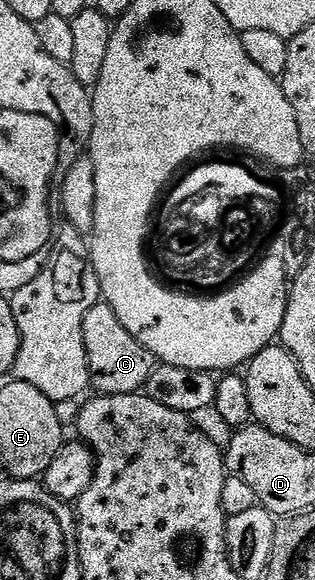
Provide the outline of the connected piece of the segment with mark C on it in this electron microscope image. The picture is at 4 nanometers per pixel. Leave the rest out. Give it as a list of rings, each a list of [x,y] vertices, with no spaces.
[[[99,303],[86,310],[86,318],[82,318],[86,358],[90,366],[90,385],[93,393],[101,396],[114,394],[137,394],[147,385],[151,374],[158,367],[154,354],[122,322],[118,322],[118,314],[109,304]]]

